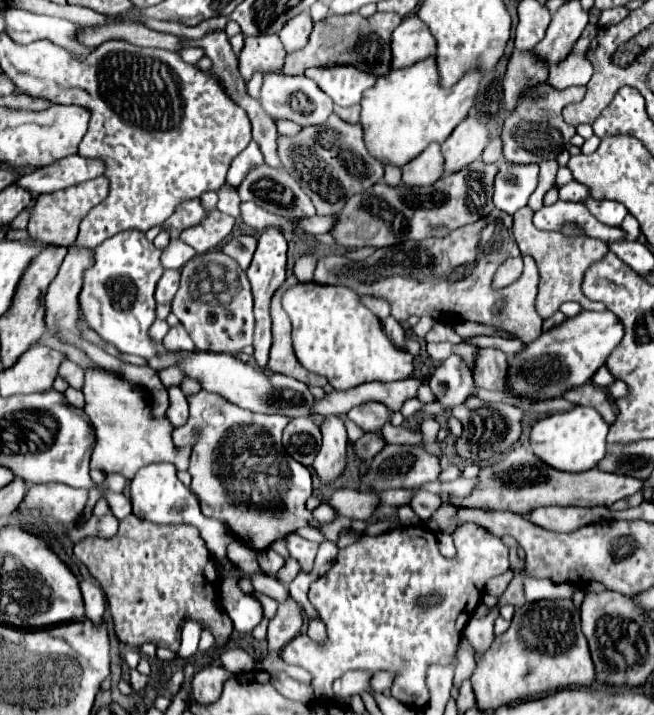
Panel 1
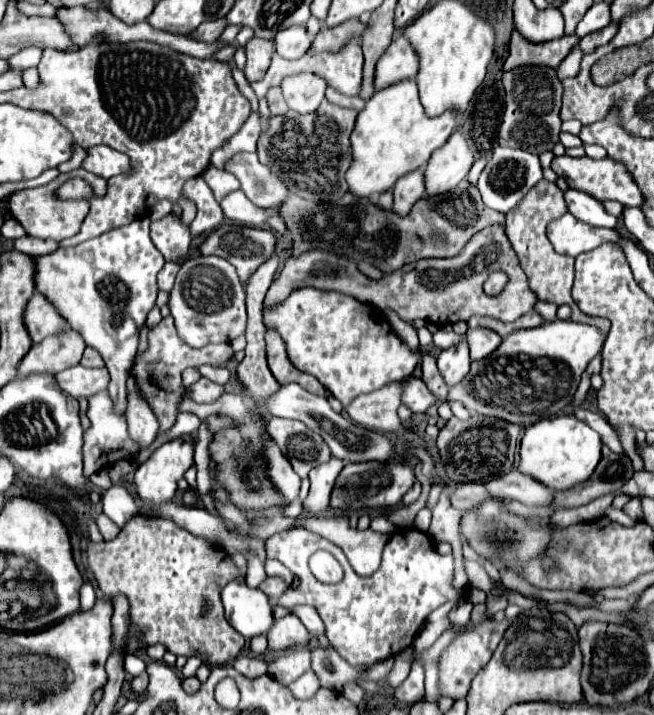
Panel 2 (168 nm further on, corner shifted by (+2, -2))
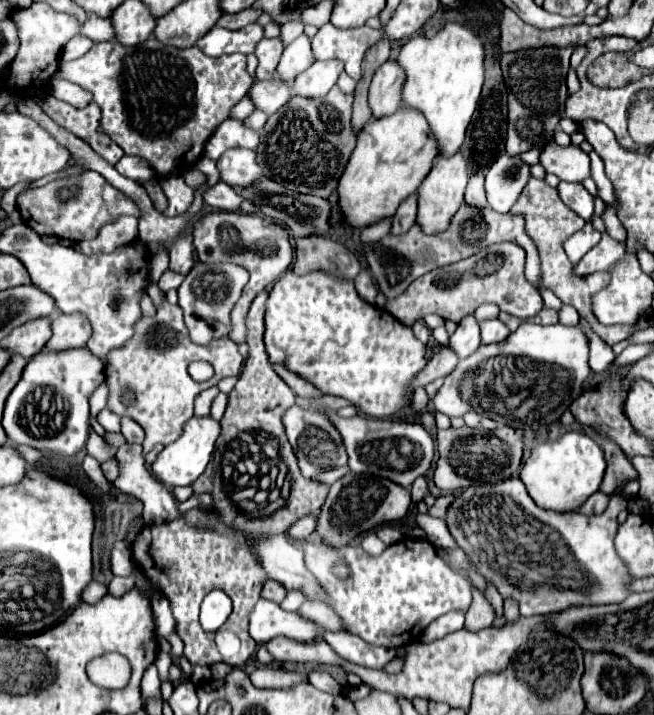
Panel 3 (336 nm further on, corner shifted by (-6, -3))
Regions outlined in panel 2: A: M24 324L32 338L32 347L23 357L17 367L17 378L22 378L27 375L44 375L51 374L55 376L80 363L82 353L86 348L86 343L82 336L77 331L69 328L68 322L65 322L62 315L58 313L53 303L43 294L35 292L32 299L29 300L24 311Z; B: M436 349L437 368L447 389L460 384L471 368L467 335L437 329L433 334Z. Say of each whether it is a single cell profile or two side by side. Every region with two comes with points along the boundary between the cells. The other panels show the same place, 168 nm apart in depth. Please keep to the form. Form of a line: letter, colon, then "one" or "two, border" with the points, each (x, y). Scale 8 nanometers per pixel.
A: two, border (68, 328), (59, 334), (49, 335), (33, 343)
B: two, border (466, 340), (451, 347), (437, 351)

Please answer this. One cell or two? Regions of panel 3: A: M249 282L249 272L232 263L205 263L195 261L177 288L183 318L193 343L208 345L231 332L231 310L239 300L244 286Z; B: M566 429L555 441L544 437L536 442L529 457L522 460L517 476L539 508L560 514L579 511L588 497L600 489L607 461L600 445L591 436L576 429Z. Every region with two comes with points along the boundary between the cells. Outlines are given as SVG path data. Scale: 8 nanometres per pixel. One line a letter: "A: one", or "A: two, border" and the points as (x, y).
A: one
B: one

